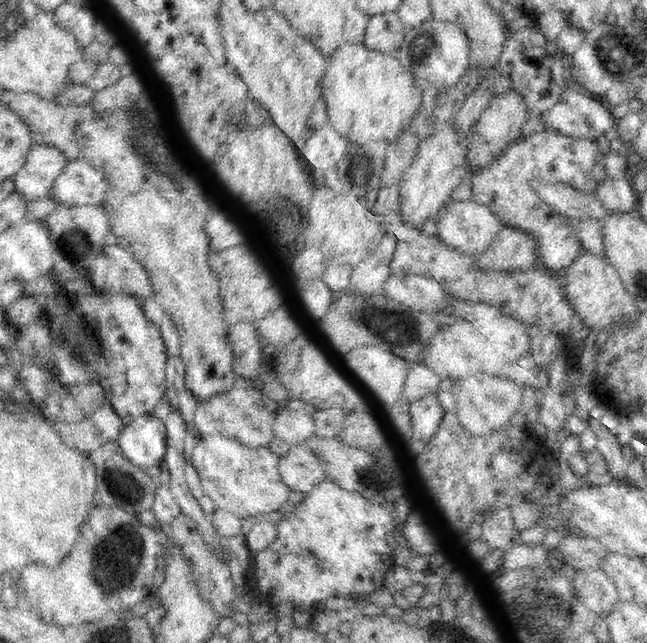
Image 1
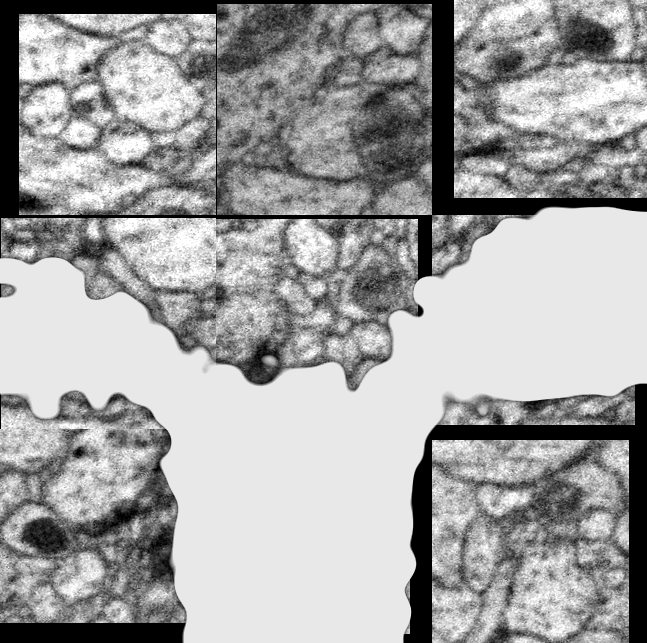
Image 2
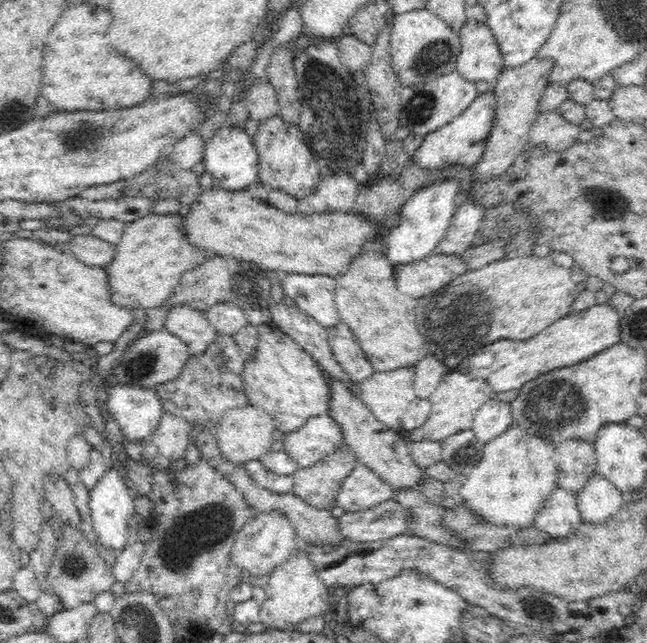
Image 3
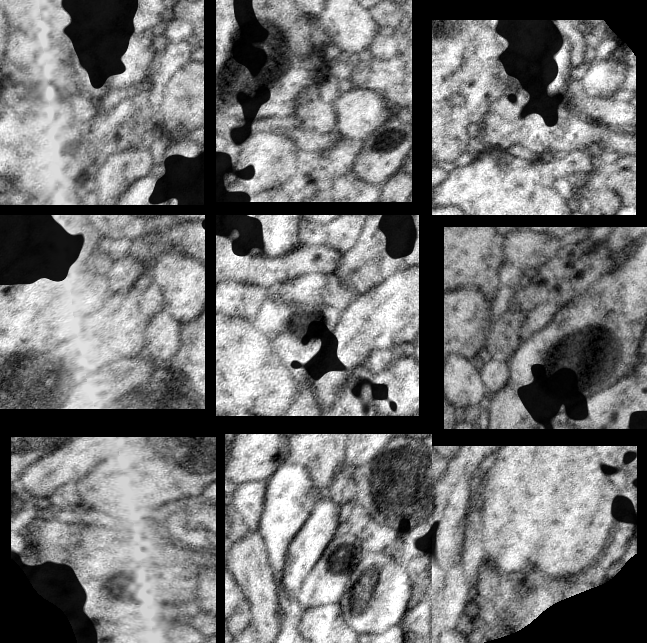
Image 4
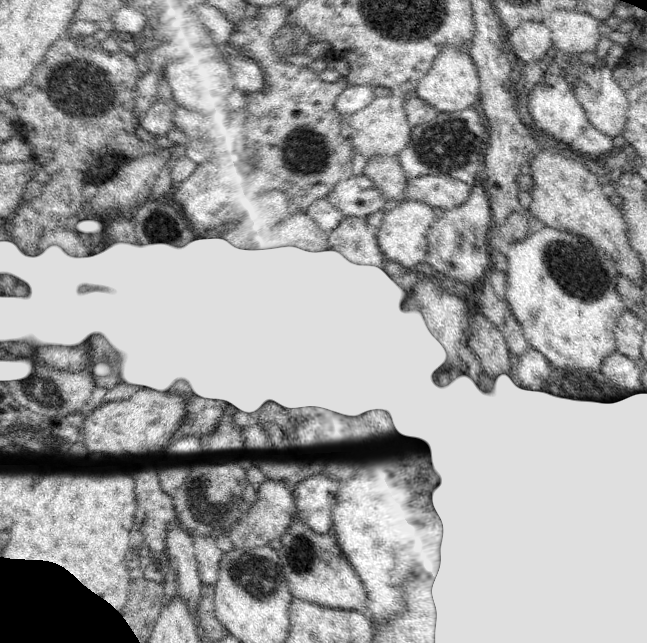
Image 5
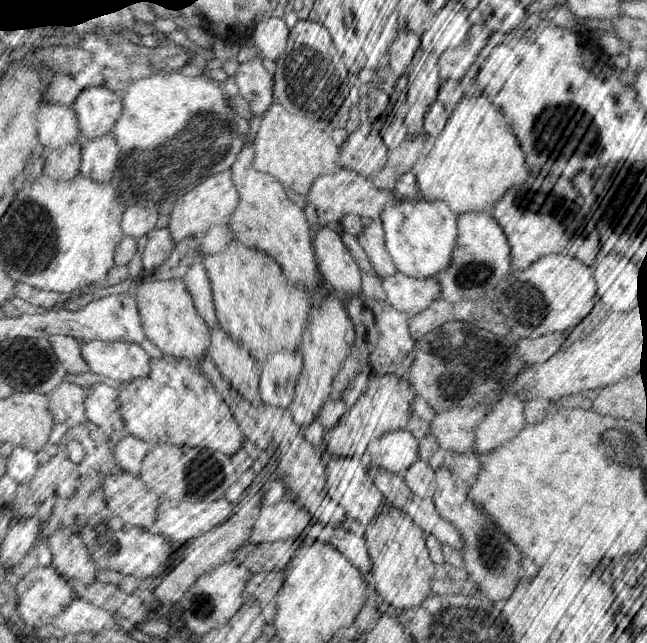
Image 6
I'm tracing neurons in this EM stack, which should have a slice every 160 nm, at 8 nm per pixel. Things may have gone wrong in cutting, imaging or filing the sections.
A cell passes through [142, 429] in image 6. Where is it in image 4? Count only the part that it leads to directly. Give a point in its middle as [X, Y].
[268, 223]

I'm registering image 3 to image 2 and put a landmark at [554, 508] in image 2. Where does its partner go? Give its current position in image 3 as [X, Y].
[265, 292]

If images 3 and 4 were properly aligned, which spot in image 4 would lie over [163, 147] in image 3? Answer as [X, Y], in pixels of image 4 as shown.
[519, 377]

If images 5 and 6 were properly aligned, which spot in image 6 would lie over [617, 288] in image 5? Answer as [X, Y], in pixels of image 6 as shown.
[29, 191]

